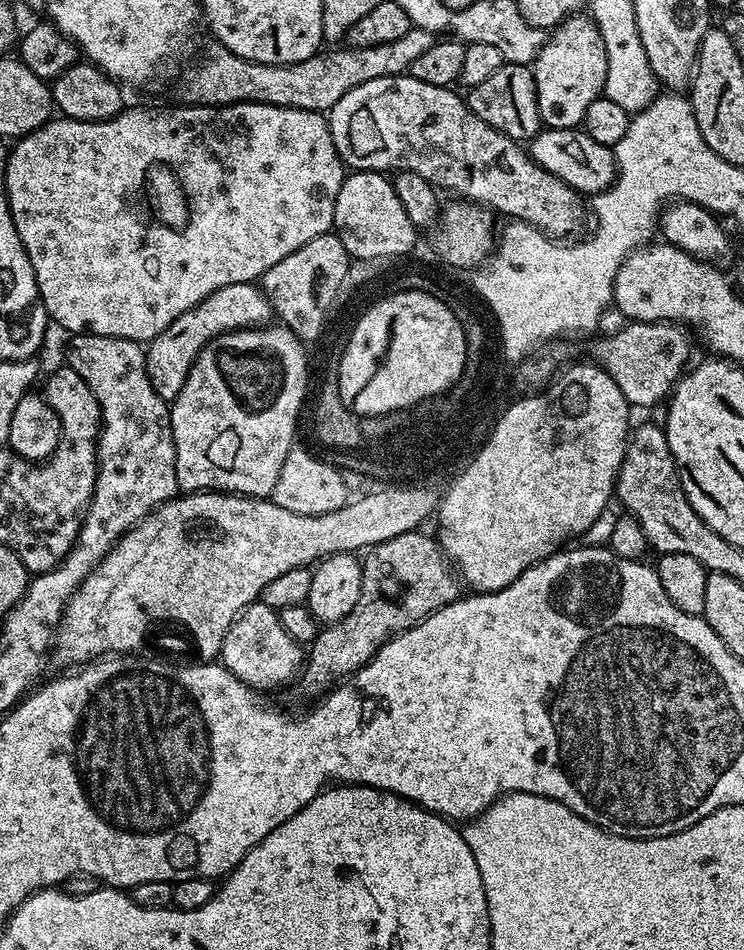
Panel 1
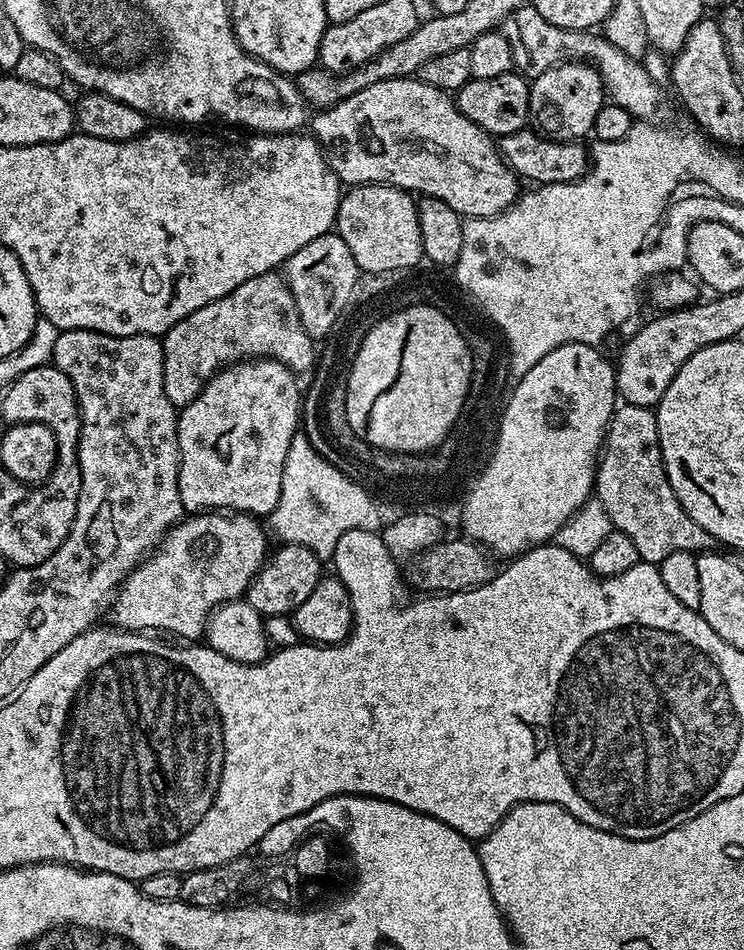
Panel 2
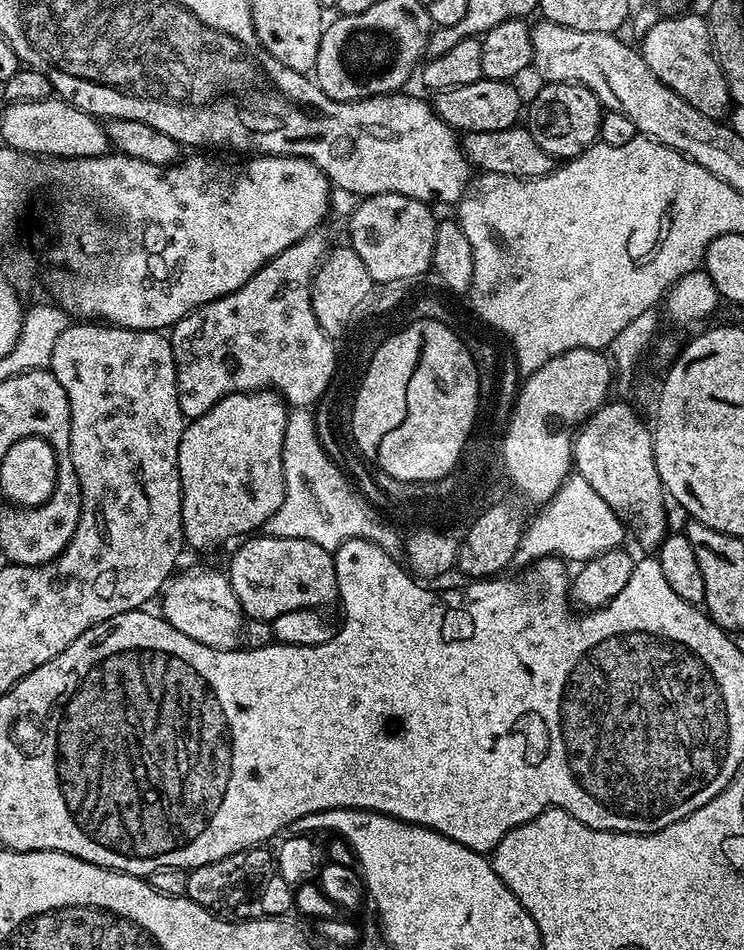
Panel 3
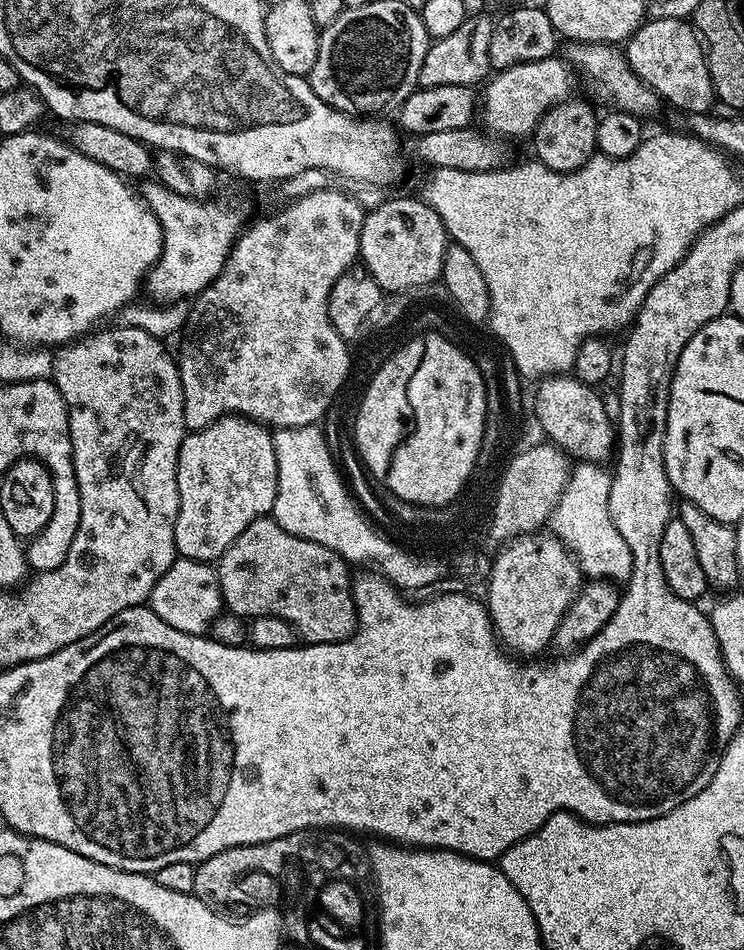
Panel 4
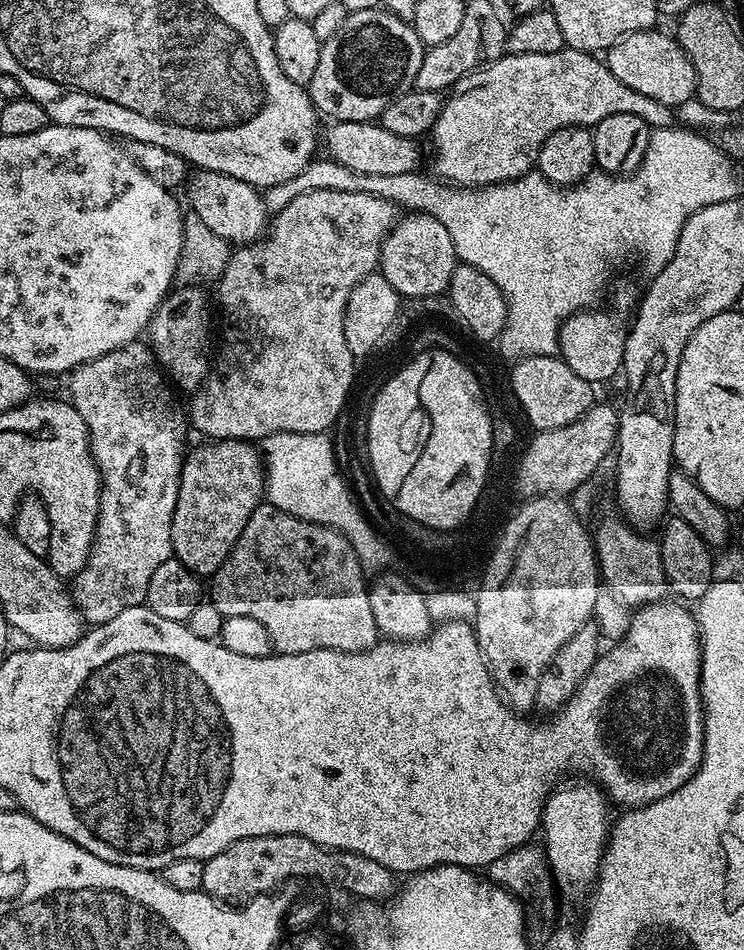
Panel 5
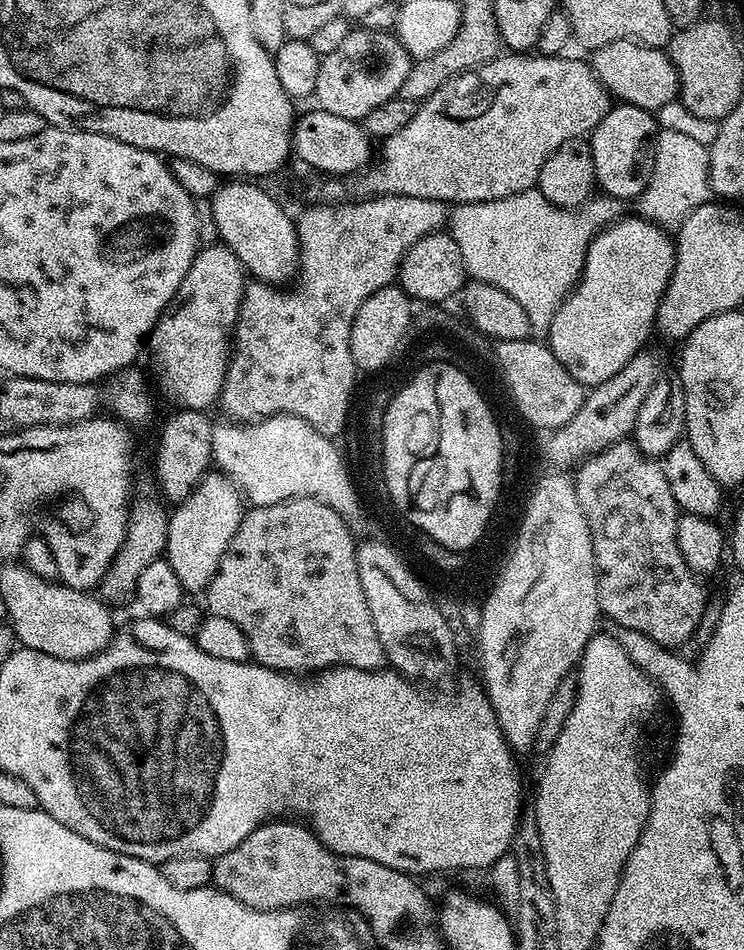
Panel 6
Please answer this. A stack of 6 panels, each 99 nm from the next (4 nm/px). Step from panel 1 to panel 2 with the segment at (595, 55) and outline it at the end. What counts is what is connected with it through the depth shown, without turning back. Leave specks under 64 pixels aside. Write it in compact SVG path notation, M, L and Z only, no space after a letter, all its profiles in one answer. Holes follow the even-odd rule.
M569 62L559 64L531 81L528 90L528 119L531 127L549 140L585 139L592 131L594 118L606 102L604 84L591 64Z

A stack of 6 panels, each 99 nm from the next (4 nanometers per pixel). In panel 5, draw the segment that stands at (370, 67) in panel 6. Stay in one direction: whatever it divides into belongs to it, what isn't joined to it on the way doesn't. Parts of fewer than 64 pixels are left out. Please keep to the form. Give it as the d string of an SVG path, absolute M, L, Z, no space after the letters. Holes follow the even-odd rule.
M383 7L349 12L346 22L338 26L334 38L323 41L318 54L318 66L314 78L306 85L312 105L321 117L329 116L329 121L375 121L402 94L413 91L418 78L418 66L422 66L426 46L418 38L411 24L402 22L393 12Z

